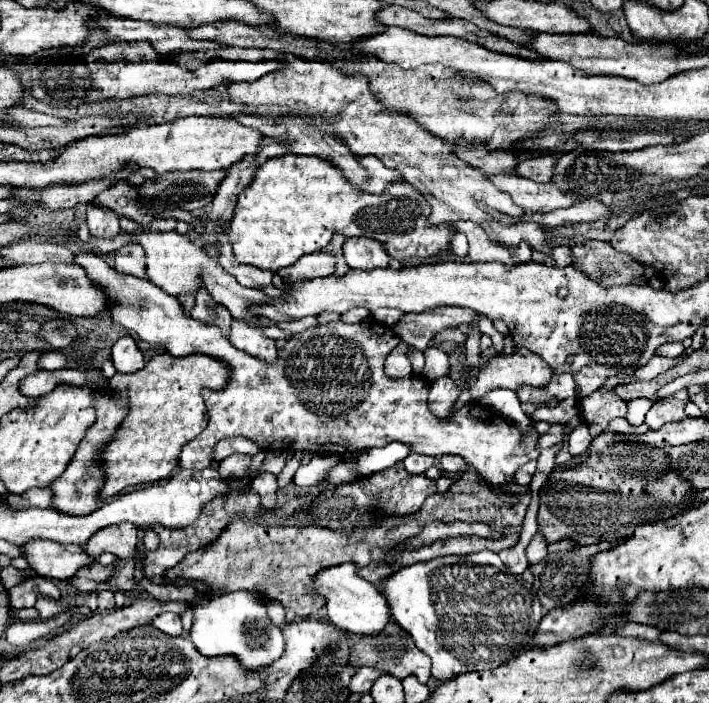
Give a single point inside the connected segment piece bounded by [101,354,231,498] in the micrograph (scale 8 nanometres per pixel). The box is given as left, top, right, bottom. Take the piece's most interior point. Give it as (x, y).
(166, 408)

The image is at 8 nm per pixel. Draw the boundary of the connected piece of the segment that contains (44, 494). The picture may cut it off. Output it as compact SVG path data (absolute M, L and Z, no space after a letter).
M33 488L33 492L25 492L25 496L9 496L7 500L13 500L13 504L25 504L25 506L37 506L37 508L49 508L53 502L51 488Z

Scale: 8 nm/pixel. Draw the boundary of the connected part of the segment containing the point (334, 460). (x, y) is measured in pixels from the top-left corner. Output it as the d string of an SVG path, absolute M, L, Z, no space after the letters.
M315 454L309 464L301 466L295 472L293 484L297 484L297 486L315 486L315 484L323 482L329 476L331 468L335 468L339 462L341 462L339 456L319 456L319 454Z

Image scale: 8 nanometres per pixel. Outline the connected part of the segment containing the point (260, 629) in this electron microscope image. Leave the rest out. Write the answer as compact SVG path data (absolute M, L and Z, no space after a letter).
M233 592L217 598L203 598L195 608L195 618L191 626L191 642L203 656L235 654L245 668L261 668L271 664L283 652L283 636L279 626L271 624L265 614L265 604L257 598L257 592Z

